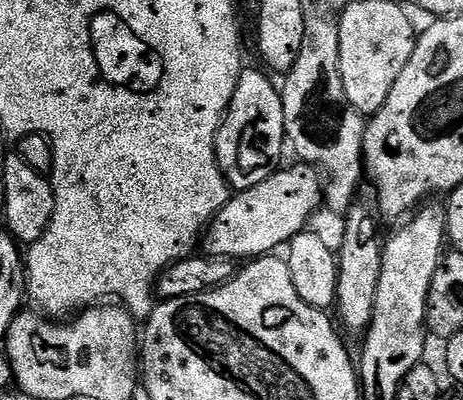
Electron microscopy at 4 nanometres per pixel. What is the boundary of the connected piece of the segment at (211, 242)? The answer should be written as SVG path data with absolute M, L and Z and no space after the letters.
M297 162L294 168L276 170L265 181L251 189L230 195L223 210L209 223L203 233L203 248L210 256L222 256L234 262L248 262L259 256L267 256L284 249L289 241L310 227L310 220L323 204L323 176L311 164Z

